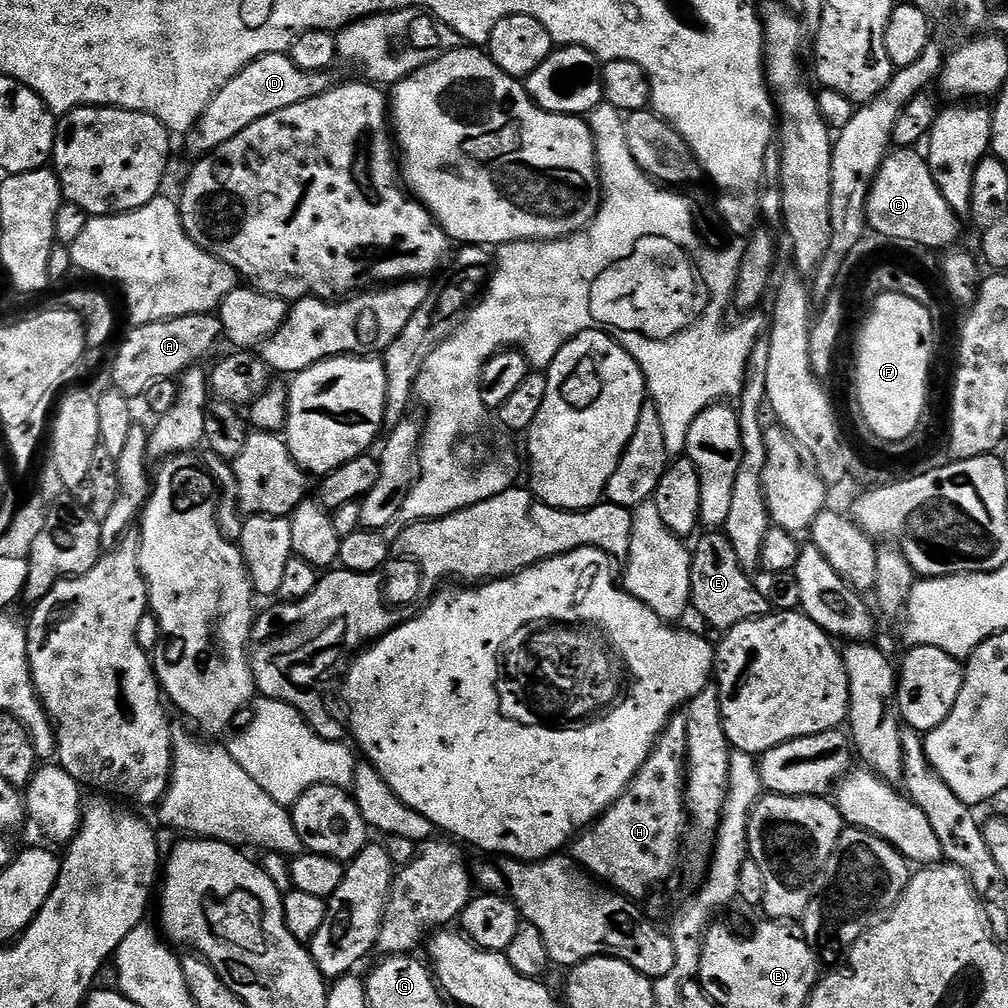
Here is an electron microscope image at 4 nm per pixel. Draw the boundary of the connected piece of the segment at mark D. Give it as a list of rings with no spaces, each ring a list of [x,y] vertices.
[[[282,52],[259,56],[214,94],[210,106],[206,106],[195,129],[187,133],[189,154],[192,158],[207,156],[218,146],[230,142],[234,134],[242,134],[242,130],[258,122],[258,118],[274,114],[274,110],[286,110],[286,106],[294,106],[322,94],[330,86],[328,78],[328,72],[303,72]]]

